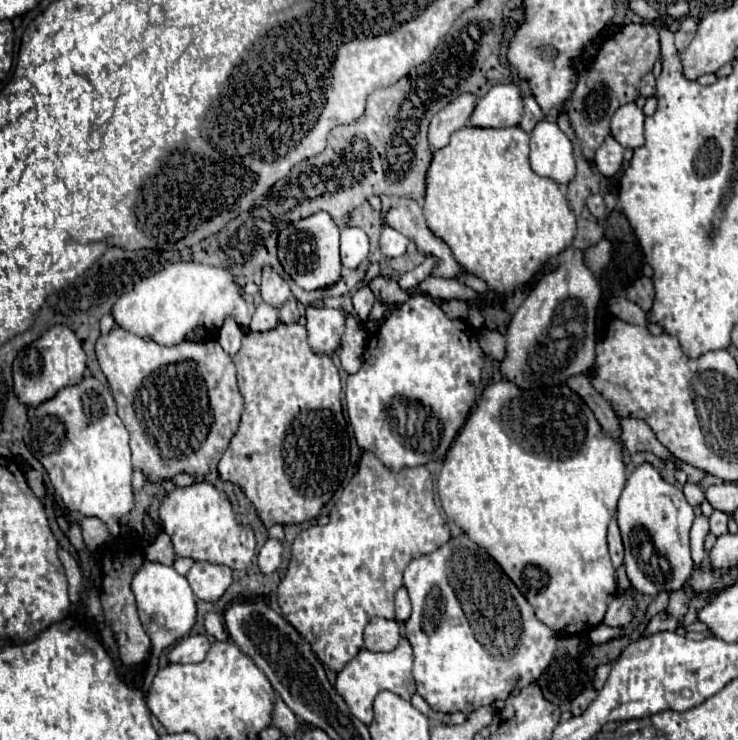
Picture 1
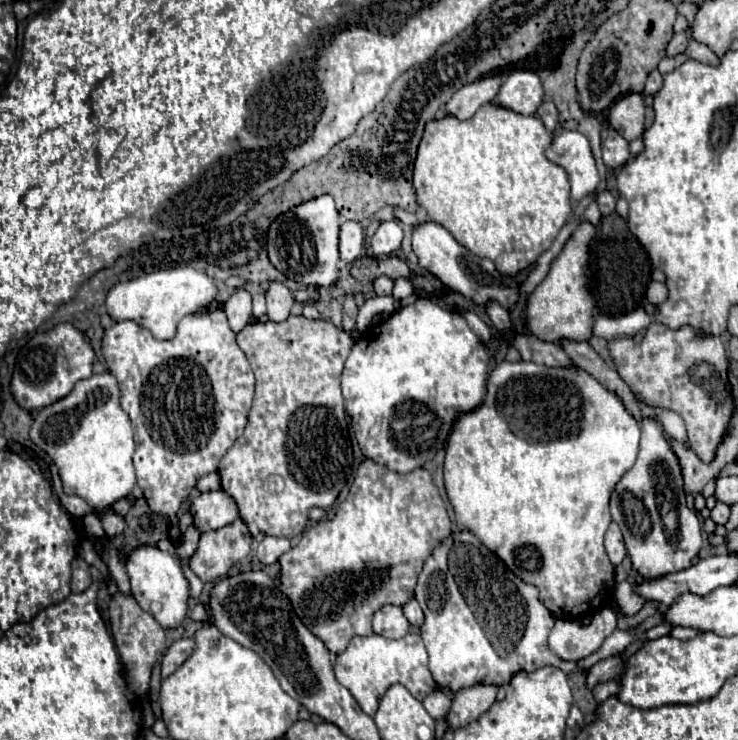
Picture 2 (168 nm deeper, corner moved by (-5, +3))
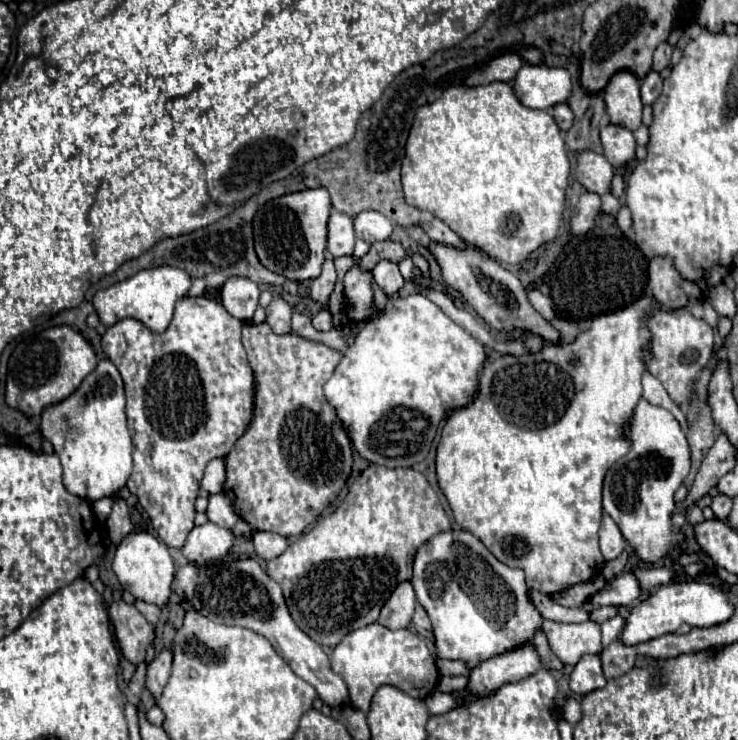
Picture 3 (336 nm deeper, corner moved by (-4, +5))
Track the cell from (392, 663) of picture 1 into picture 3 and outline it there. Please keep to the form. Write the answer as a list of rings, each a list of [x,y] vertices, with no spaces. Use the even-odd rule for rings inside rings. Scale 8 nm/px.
[[[371,623],[345,635],[345,639],[331,653],[331,669],[343,677],[351,703],[365,713],[369,711],[373,693],[381,685],[393,685],[411,697],[425,699],[431,695],[431,691],[435,691],[439,679],[435,659],[431,657],[425,639],[409,629],[391,631],[379,623]]]

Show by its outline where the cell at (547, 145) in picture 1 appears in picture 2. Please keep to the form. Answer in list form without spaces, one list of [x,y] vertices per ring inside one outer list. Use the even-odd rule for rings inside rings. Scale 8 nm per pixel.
[[[556,127],[552,143],[544,151],[544,155],[568,173],[574,199],[582,199],[596,191],[600,179],[590,151],[590,143],[582,133]]]

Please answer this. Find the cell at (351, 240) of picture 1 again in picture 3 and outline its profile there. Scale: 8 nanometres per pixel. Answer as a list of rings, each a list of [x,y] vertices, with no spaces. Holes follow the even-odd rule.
[[[333,211],[327,223],[327,249],[333,257],[343,257],[351,255],[355,245],[355,235],[353,235],[353,219]]]

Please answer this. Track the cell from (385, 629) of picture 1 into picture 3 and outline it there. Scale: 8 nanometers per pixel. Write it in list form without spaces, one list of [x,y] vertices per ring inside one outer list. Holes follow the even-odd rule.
[[[403,581],[397,585],[397,589],[391,593],[387,603],[381,609],[379,623],[389,629],[405,629],[409,627],[413,613],[415,613],[417,597],[409,581]]]

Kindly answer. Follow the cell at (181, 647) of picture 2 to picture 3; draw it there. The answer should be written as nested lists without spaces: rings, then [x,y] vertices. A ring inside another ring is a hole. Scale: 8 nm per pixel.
[[[163,649],[147,667],[147,677],[145,677],[145,685],[151,691],[151,695],[155,699],[161,697],[163,687],[167,685],[167,679],[171,675],[171,663],[173,663],[173,653],[171,649]]]

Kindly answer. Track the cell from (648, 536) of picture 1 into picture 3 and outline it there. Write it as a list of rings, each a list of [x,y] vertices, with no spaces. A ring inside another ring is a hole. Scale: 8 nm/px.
[[[645,399],[633,409],[623,435],[631,441],[625,457],[615,461],[603,481],[603,513],[607,513],[621,529],[623,537],[645,563],[663,559],[673,545],[685,547],[685,535],[671,531],[673,495],[683,483],[691,467],[691,451],[685,431],[677,419],[663,407],[655,407]]]

